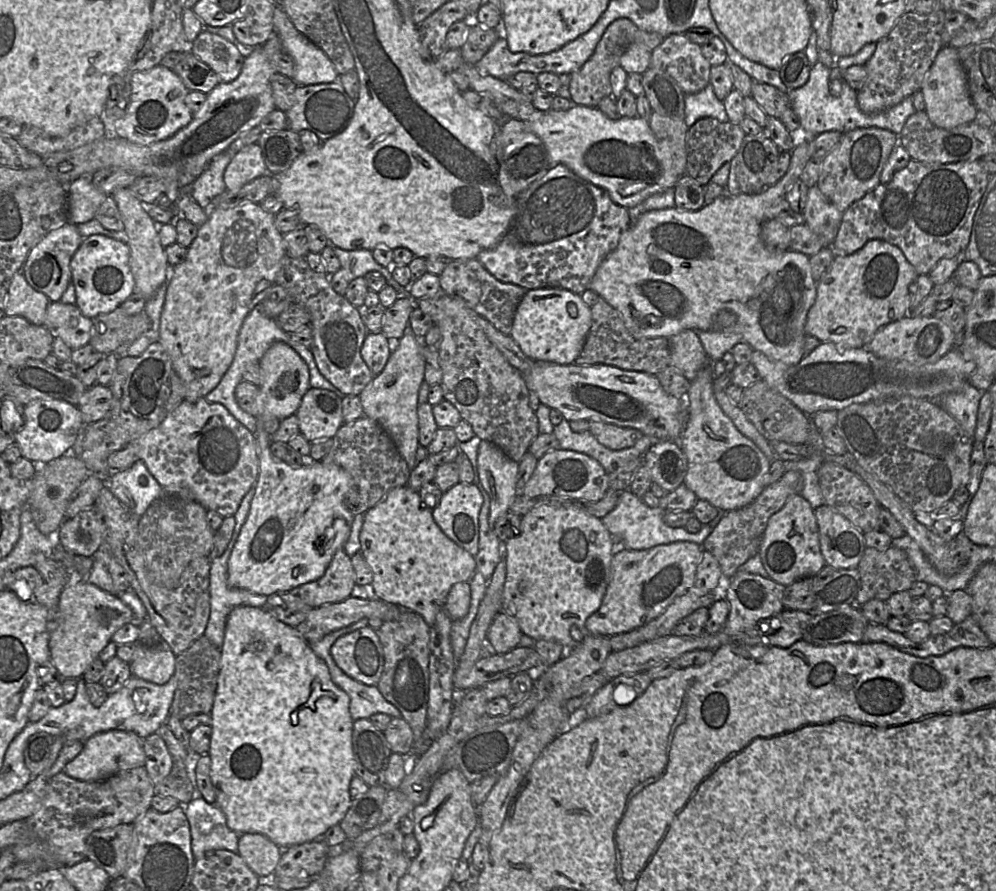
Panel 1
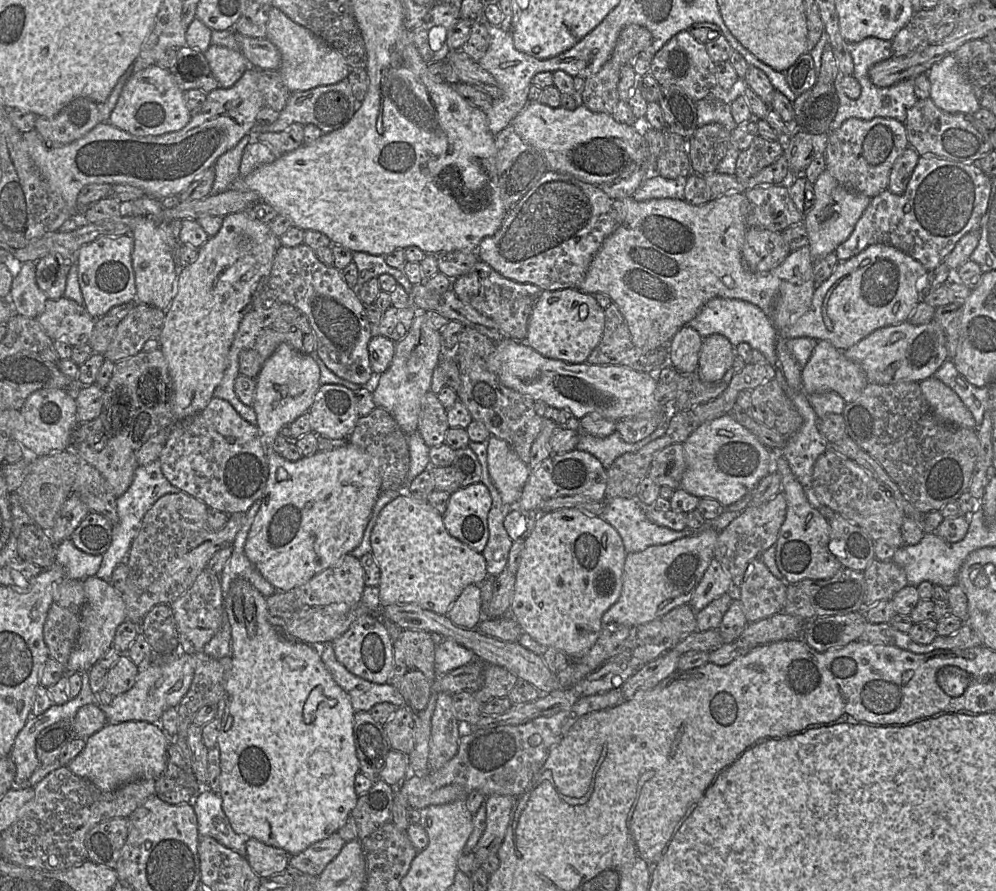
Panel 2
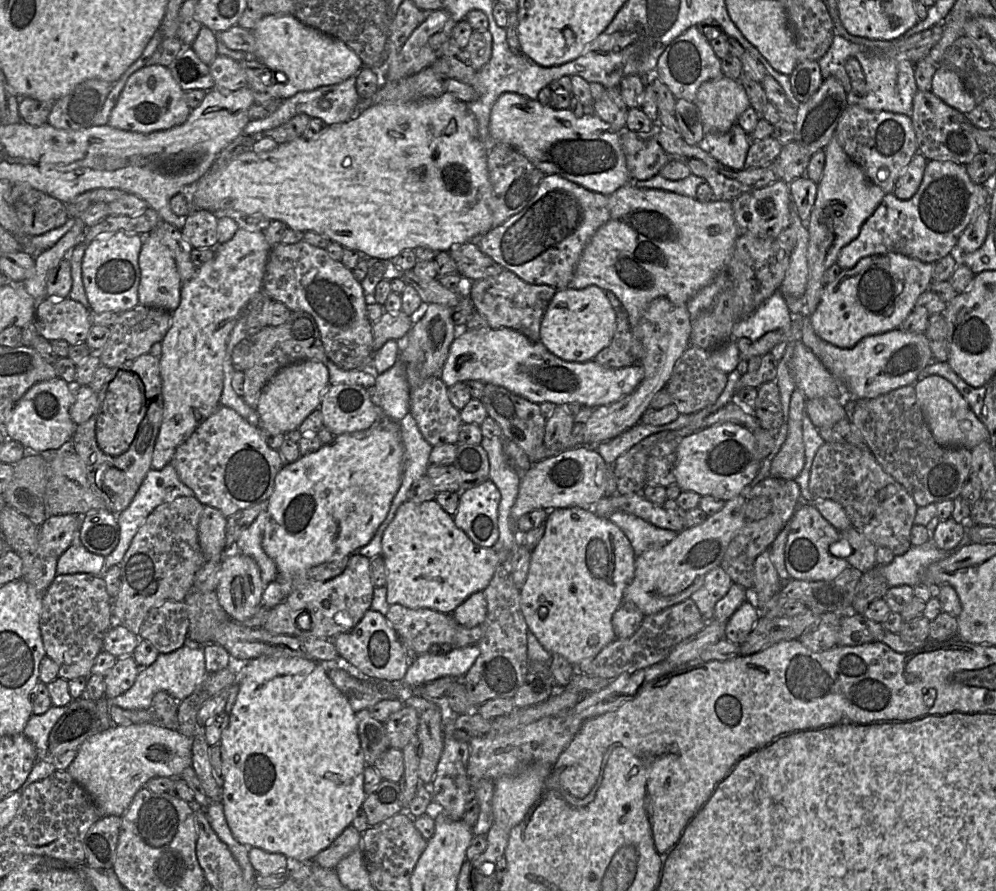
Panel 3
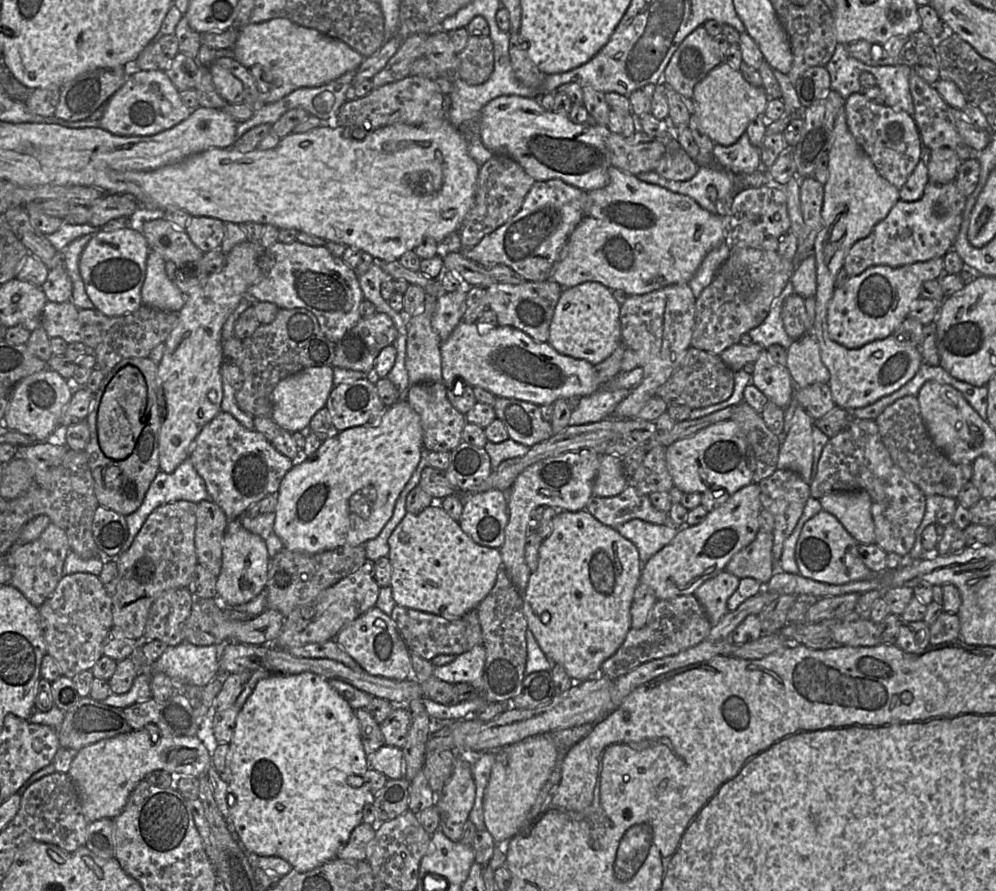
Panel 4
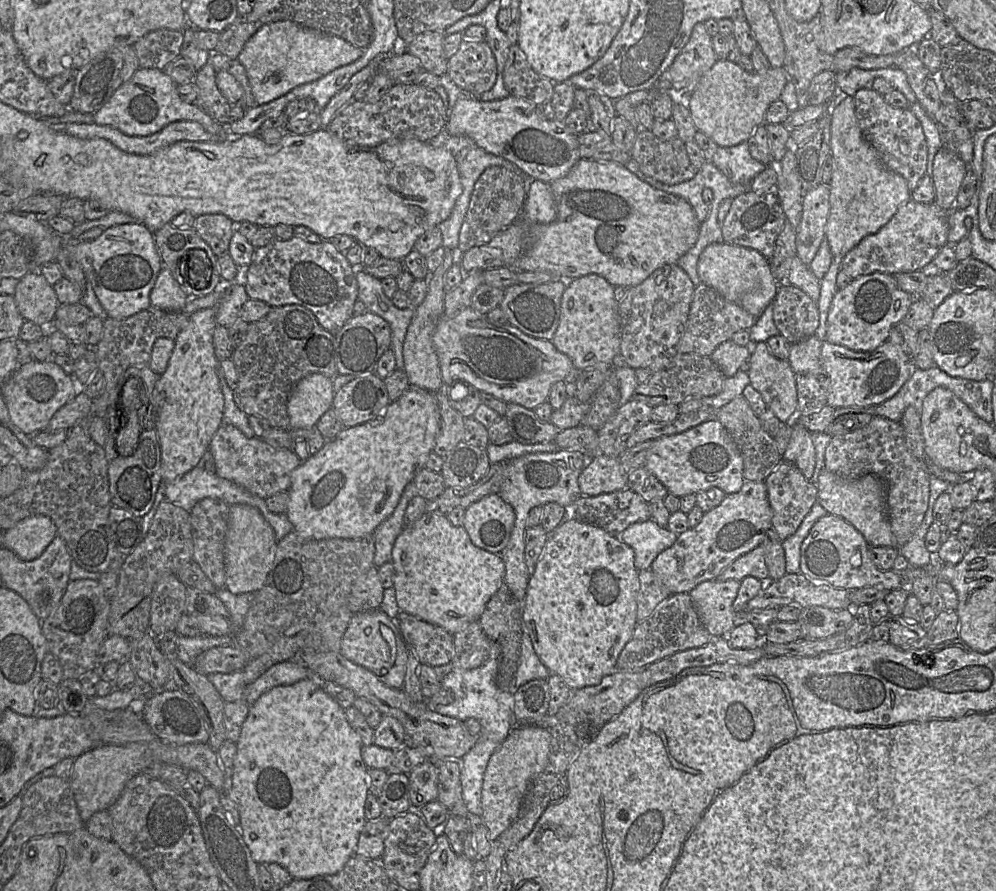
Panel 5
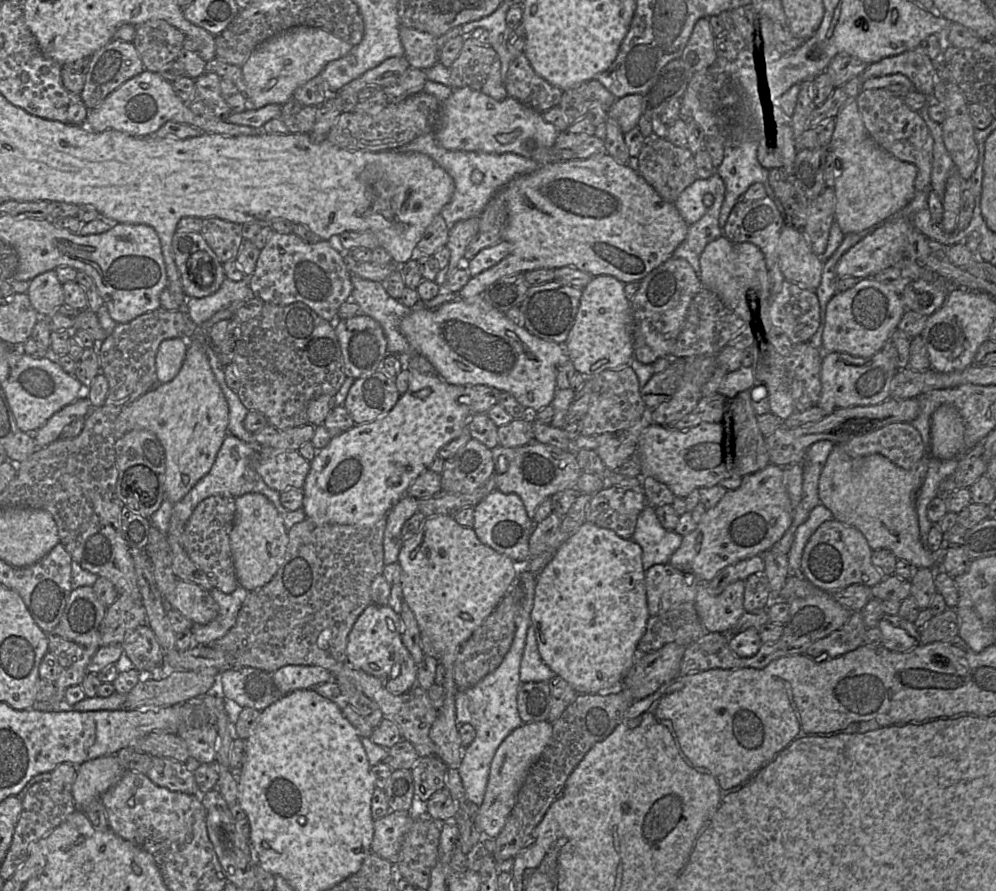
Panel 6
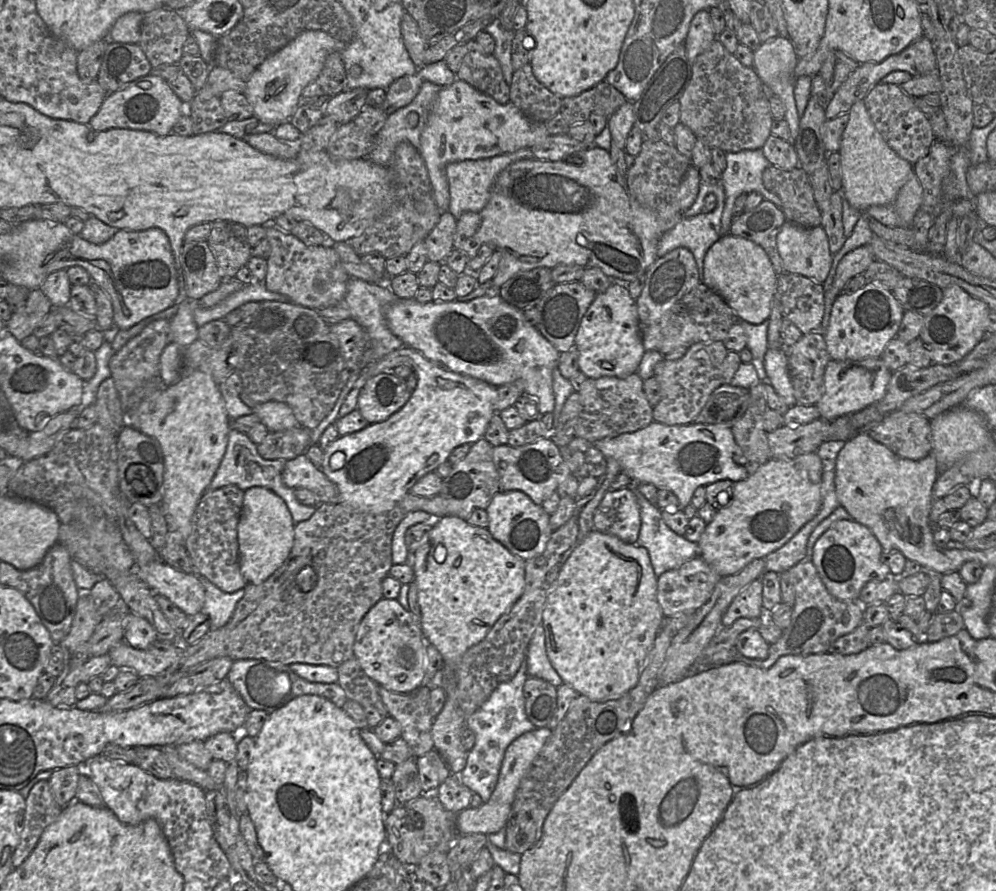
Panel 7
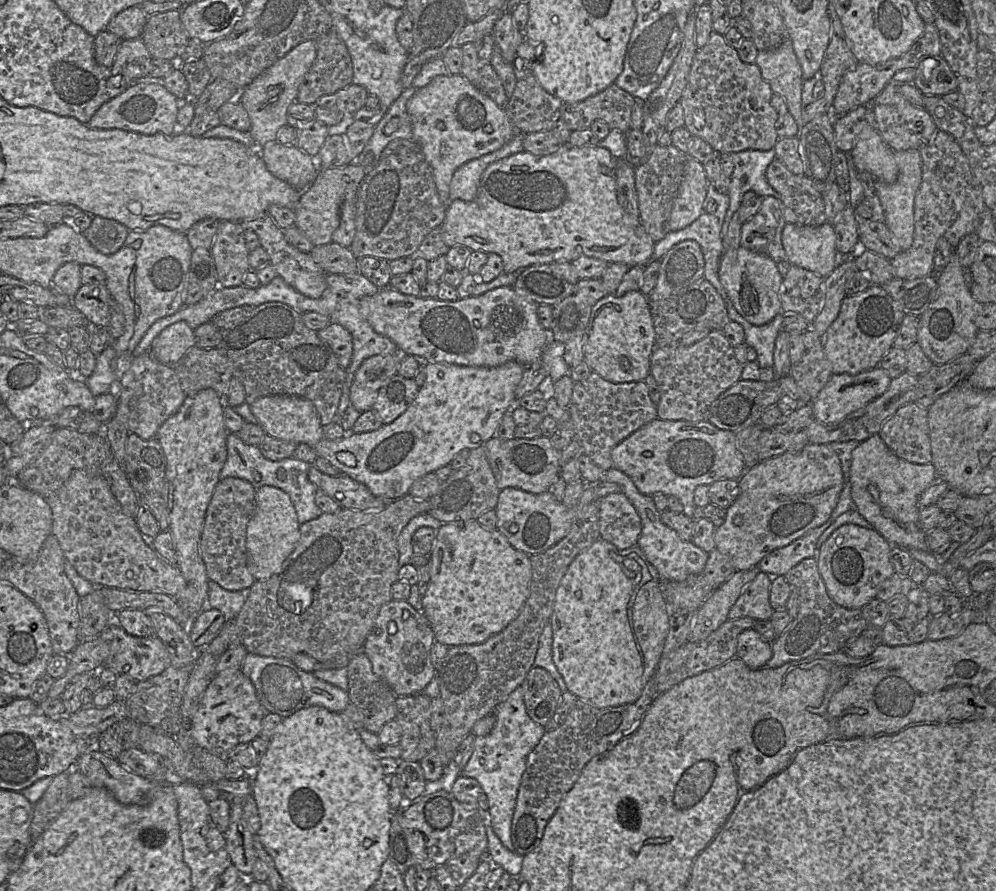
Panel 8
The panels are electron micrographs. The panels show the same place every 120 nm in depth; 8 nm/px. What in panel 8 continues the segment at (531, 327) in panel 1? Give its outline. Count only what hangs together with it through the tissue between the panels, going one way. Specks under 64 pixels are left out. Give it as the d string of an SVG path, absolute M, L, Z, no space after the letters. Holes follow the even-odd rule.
M629 291L620 297L608 294L601 298L591 310L586 332L588 338L584 345L584 361L592 372L613 383L644 381L650 374L651 355L656 347L655 331L649 299L640 291Z

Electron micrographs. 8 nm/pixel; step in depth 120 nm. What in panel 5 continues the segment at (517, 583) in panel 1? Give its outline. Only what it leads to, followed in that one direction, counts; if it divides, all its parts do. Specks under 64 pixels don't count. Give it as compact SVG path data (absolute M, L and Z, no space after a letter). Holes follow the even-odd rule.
M568 515L549 535L533 574L530 575L526 590L526 596L522 603L523 630L530 636L530 640L536 655L550 673L559 676L566 685L575 691L587 686L594 686L601 682L602 678L610 674L615 667L617 658L626 643L631 639L636 621L636 598L639 591L638 571L634 566L634 551L618 538L608 532Z

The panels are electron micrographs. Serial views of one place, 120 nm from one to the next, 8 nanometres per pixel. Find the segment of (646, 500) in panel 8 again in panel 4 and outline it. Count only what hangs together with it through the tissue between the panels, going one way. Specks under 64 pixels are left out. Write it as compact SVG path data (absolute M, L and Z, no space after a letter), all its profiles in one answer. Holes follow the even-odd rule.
M632 519L616 527L616 531L637 548L642 568L654 554L674 539L679 529L672 524L659 525Z

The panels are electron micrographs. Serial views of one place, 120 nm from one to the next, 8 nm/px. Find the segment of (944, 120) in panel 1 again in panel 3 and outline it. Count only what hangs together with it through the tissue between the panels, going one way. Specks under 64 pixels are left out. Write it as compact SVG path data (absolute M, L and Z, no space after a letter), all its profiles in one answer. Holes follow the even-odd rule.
M940 65L932 78L931 92L945 104L965 115L976 106L974 98L957 74Z

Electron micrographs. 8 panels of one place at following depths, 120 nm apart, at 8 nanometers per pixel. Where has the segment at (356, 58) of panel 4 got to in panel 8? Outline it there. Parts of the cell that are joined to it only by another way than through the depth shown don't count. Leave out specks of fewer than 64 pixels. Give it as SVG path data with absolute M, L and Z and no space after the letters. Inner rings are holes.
M316 40L304 41L242 89L241 103L251 120L249 132L255 141L255 147L262 148L266 143L277 140L279 129L288 123L288 109L297 100L299 87L316 55Z

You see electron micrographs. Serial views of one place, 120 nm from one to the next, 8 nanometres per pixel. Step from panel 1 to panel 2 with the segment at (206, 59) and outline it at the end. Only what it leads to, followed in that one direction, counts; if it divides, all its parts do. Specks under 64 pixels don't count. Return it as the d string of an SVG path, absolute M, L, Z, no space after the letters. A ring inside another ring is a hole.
M211 44L204 53L213 76L219 87L232 87L250 67L243 53L226 47Z

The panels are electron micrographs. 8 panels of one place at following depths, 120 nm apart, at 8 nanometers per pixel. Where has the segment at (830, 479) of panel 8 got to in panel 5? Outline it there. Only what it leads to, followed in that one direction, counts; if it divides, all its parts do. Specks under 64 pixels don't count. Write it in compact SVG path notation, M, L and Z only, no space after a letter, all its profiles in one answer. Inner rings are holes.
M746 480L739 492L727 494L717 507L704 513L699 524L679 534L675 543L654 559L650 570L672 594L689 593L698 584L715 579L737 558L761 545L766 531L770 528L773 528L772 509L765 482Z

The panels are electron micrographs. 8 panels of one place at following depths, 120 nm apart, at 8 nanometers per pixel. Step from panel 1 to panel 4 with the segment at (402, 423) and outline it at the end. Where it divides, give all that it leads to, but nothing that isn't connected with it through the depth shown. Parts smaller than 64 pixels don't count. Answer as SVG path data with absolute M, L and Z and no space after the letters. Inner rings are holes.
M462 282L462 285L454 292L444 292L438 297L431 324L439 335L441 343L449 338L462 321L467 293L471 287L473 286Z

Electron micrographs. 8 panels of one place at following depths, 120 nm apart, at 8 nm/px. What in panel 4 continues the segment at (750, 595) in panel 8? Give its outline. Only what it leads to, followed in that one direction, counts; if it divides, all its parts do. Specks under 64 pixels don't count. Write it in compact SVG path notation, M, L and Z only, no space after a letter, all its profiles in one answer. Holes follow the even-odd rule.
M722 571L715 577L700 585L694 595L702 605L712 626L728 613L727 601L737 590L740 579L735 575Z

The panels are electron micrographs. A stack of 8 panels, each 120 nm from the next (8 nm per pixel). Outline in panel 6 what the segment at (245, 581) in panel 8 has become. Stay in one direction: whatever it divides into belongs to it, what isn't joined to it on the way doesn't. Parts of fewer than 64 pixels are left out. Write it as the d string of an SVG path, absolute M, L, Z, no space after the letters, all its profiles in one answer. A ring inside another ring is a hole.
M210 496L198 504L182 535L182 546L190 559L206 573L211 584L225 594L232 593L239 586L230 547L235 511L235 498Z

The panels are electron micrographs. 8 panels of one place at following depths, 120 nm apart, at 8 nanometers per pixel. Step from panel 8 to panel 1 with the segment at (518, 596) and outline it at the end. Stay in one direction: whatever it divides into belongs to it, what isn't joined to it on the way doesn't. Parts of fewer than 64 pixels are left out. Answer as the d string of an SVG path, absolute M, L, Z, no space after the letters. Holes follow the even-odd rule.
M407 485L391 489L387 492L387 494L382 498L380 502L378 502L375 506L365 512L359 540L361 544L360 552L363 554L365 560L367 561L373 572L373 581L370 585L370 589L374 597L379 598L385 602L393 603L403 608L415 611L424 618L429 628L434 624L437 613L442 608L444 608L446 598L451 587L458 582L469 582L474 572L476 571L476 563L474 557L469 552L450 540L442 532L433 518L432 510L424 505L419 493L412 490Z

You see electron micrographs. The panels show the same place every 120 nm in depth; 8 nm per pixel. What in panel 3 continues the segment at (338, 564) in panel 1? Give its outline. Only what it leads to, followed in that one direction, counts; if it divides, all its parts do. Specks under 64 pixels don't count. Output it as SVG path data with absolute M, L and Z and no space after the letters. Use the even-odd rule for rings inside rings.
M357 553L352 554L348 558L346 568L340 575L325 582L304 586L286 596L284 602L288 604L291 611L296 613L297 618L304 611L307 611L310 615L310 629L302 630L297 626L299 636L295 637L333 640L338 634L351 630L363 618L366 611L370 609L374 588L375 586L371 580L371 560Z

